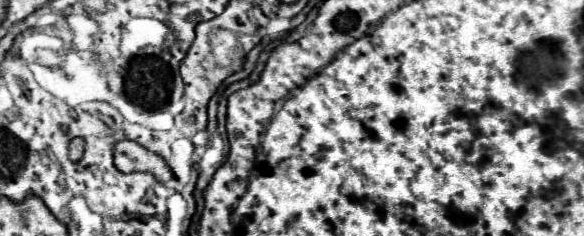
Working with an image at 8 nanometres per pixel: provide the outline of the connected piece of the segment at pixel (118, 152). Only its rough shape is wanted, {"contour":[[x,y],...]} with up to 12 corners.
{"contour":[[121,140],[113,146],[121,172],[149,172],[159,182],[173,178],[161,156]]}

